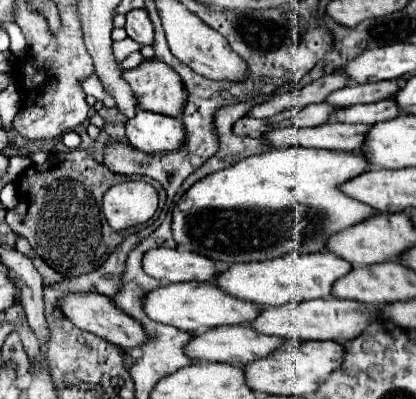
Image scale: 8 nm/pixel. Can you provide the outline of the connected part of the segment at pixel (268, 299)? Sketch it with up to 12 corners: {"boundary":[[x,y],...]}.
{"boundary":[[334,252],[232,264],[214,284],[258,306],[330,298]]}

